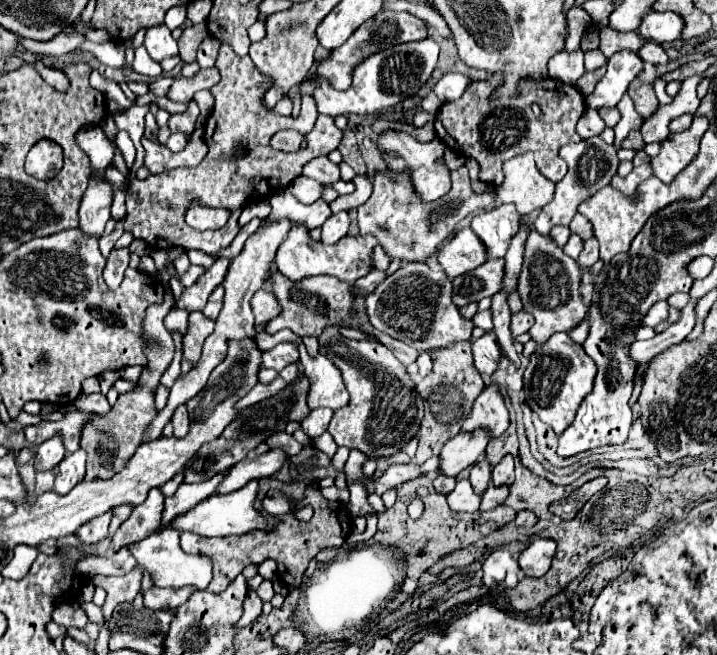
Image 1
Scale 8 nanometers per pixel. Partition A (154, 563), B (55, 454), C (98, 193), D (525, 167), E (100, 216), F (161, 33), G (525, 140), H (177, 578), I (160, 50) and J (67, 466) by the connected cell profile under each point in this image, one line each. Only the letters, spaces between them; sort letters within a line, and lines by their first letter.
A H
B
C E
D
F I
G
J

